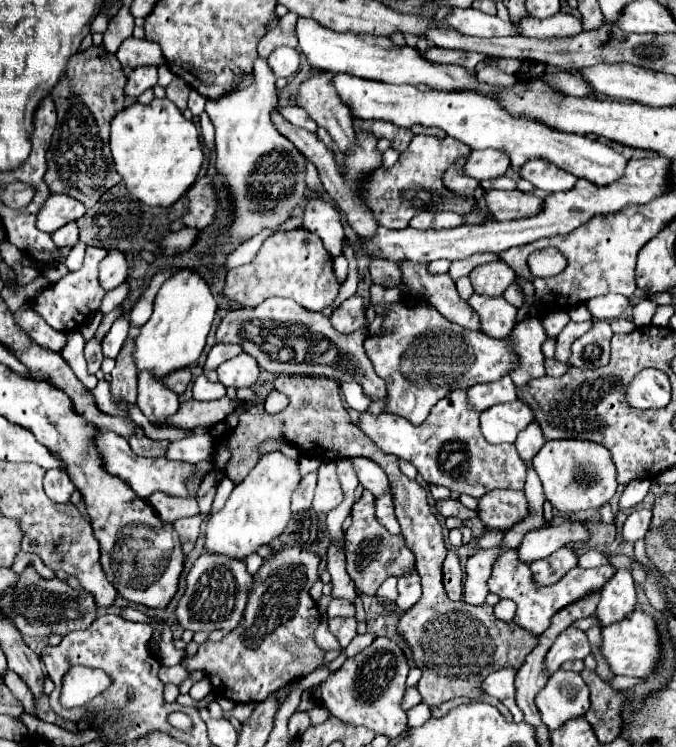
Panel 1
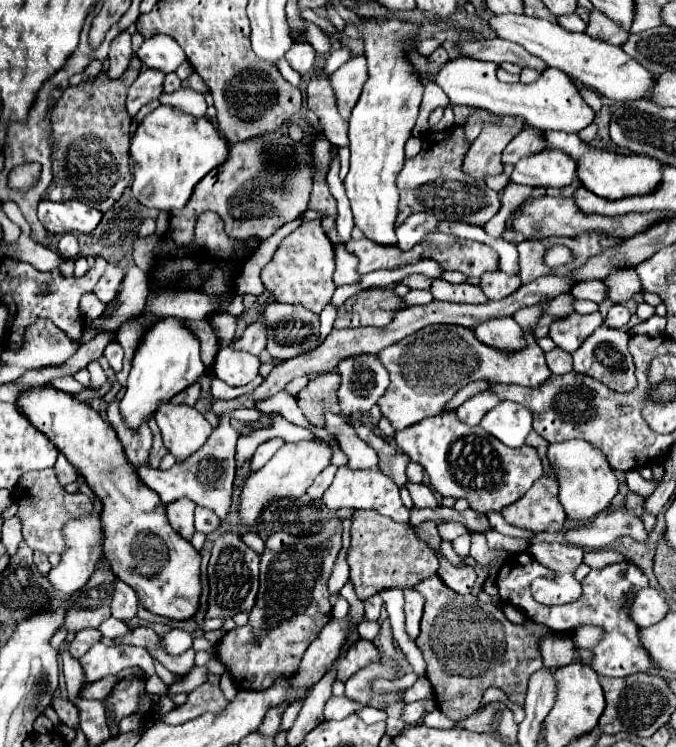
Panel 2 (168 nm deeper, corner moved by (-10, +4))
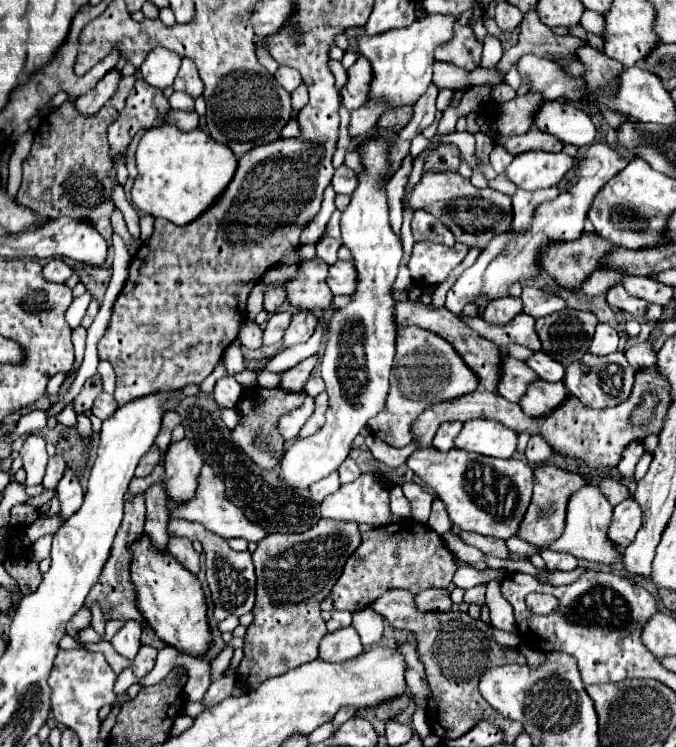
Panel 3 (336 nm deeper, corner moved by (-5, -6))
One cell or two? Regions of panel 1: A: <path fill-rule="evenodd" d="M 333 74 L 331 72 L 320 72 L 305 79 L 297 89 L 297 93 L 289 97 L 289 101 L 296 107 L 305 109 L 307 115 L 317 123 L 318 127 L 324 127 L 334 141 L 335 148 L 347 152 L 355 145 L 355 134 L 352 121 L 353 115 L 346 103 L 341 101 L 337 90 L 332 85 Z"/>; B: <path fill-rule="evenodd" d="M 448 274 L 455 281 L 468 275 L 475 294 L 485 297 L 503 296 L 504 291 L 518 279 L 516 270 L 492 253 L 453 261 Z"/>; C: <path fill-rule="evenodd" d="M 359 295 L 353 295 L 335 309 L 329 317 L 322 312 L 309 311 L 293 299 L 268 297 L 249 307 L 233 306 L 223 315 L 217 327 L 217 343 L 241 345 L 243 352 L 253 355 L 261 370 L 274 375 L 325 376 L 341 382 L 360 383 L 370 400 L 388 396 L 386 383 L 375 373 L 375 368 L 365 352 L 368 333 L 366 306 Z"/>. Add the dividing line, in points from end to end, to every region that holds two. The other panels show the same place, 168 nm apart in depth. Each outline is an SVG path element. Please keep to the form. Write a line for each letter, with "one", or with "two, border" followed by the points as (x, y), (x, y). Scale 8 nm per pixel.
A: one
B: two, border (498, 257), (495, 260), (479, 264), (468, 276)
C: two, border (328, 317), (332, 326), (341, 332), (353, 332), (362, 327)

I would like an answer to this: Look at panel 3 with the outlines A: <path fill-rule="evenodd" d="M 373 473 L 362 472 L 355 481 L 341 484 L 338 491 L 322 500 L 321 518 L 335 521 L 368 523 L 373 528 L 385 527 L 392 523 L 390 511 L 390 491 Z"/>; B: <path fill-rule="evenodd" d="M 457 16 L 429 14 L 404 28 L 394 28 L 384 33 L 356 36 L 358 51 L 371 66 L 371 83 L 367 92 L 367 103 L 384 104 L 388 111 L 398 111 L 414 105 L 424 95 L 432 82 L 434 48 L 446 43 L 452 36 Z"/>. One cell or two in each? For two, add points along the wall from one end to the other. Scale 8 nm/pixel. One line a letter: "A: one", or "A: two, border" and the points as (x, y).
A: one
B: one

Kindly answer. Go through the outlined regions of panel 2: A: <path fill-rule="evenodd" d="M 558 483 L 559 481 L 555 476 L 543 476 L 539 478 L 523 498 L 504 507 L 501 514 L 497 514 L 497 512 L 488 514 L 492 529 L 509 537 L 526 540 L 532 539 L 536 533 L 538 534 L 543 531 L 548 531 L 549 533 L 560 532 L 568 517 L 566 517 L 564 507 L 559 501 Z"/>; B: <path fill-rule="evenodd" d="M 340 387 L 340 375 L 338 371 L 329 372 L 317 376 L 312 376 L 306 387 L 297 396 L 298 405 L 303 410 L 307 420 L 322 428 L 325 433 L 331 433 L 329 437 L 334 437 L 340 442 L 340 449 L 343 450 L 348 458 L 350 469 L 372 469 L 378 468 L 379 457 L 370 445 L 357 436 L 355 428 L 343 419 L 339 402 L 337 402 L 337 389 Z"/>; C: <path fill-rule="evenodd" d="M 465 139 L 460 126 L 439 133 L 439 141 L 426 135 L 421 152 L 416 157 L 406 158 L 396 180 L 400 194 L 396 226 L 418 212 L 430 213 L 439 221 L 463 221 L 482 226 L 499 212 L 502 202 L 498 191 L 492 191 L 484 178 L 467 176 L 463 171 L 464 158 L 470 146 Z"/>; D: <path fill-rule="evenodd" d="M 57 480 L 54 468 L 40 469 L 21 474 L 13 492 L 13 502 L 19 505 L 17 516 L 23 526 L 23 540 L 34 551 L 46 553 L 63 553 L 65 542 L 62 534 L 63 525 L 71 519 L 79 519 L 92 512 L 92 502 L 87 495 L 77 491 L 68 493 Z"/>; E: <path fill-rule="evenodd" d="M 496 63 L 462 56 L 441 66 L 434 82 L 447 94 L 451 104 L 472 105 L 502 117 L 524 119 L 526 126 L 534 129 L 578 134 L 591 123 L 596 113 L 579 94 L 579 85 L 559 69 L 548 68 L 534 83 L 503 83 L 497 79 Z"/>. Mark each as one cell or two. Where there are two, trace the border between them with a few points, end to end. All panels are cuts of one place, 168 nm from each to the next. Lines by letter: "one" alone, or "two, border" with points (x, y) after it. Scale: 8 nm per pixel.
A: two, border (499, 514), (511, 524), (528, 529), (534, 534)
B: two, border (341, 415), (327, 411), (323, 415), (323, 428)
C: one
D: one
E: one

